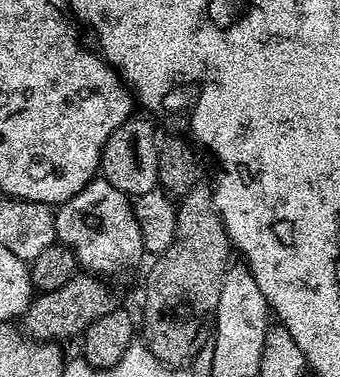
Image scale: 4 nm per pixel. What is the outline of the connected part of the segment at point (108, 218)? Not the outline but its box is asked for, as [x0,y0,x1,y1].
[54,179,144,279]

